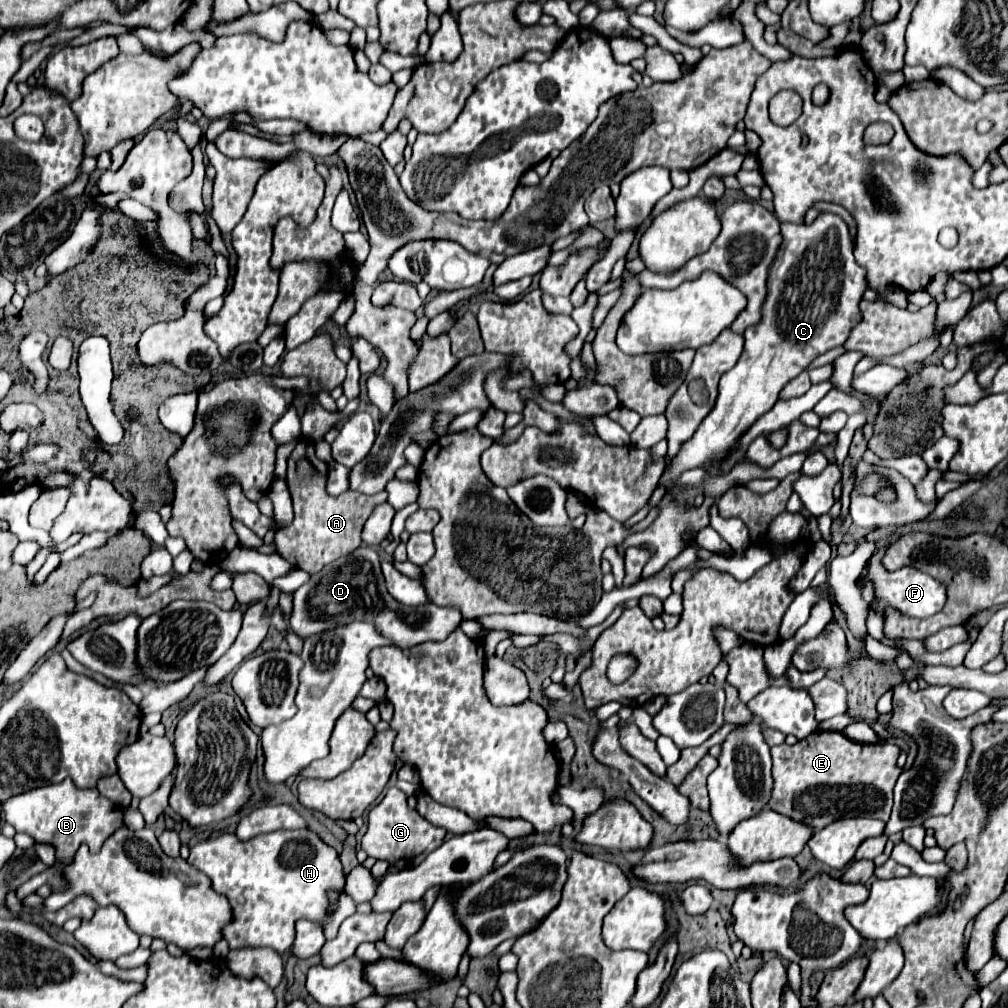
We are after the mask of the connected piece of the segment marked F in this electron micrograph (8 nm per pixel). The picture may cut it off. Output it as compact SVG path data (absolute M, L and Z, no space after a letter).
M885 548L877 550L871 560L869 560L869 568L867 568L867 576L873 580L875 586L875 598L871 608L875 612L879 612L883 616L885 606L893 606L897 610L901 610L903 614L915 616L915 618L929 618L933 614L937 614L943 606L945 606L945 588L941 586L941 582L929 578L925 572L921 572L913 567L903 567L897 572L887 572L881 566L881 554L885 552Z

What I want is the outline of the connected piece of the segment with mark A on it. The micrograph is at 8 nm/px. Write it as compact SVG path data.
M295 446L289 456L289 492L295 504L293 526L275 532L275 548L281 558L307 574L317 574L329 562L351 554L361 546L361 530L373 508L387 500L387 492L365 496L357 492L343 492L337 498L327 496L327 466L315 456L313 446Z

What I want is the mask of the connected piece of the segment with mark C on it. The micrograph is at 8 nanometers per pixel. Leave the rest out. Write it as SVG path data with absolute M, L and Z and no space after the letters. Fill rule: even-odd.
M823 212L807 226L781 224L781 236L783 242L769 268L769 292L761 306L761 320L745 330L745 350L737 366L723 374L717 406L665 470L661 482L667 486L681 470L719 464L739 436L773 408L785 384L807 370L819 354L843 344L853 326L861 322L859 302L869 288L867 272L853 258L853 242L843 218ZM789 298L799 298L801 310L791 310Z

